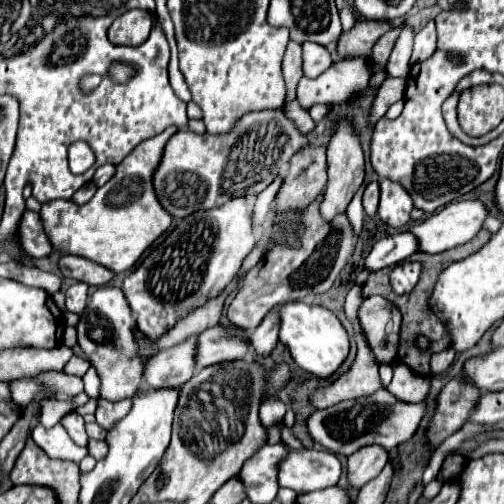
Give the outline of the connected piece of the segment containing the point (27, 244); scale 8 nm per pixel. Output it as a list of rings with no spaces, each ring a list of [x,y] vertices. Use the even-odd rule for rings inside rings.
[[[30,209],[24,211],[24,215],[18,223],[18,245],[26,255],[30,255],[34,259],[46,257],[52,251],[50,241],[42,229],[40,215]]]

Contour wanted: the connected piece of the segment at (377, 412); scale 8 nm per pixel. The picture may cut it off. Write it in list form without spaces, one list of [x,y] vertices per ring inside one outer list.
[[[380,389],[372,395],[360,397],[354,401],[342,401],[342,403],[336,403],[334,407],[312,411],[306,419],[306,427],[310,437],[316,443],[320,443],[332,453],[340,453],[348,457],[360,447],[374,445],[374,443],[382,445],[386,451],[392,451],[394,447],[398,447],[400,443],[408,441],[414,435],[420,419],[424,417],[424,411],[426,411],[424,403],[416,403],[416,405],[402,403],[394,395],[390,395],[386,389]]]

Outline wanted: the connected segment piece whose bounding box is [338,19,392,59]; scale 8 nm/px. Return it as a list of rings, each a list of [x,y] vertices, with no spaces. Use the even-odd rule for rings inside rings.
[[[360,21],[348,33],[340,35],[338,53],[344,57],[366,57],[370,59],[372,45],[392,27],[386,21]]]

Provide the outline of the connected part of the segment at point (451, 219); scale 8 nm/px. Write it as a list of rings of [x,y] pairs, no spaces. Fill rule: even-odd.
[[[476,199],[458,201],[458,203],[446,205],[444,209],[432,213],[428,219],[416,223],[414,227],[410,227],[410,233],[418,239],[418,251],[434,255],[434,253],[442,253],[452,247],[458,247],[462,243],[468,243],[480,231],[486,217],[488,217],[488,211],[484,209],[484,205],[480,201],[476,201]]]

